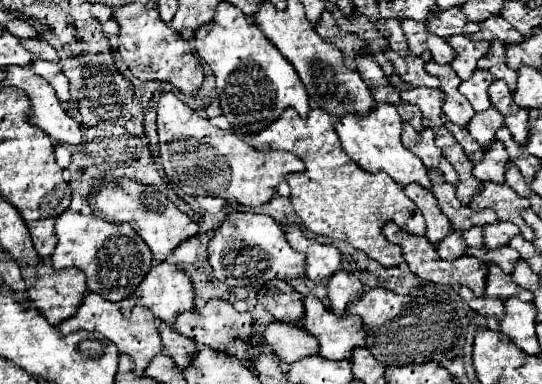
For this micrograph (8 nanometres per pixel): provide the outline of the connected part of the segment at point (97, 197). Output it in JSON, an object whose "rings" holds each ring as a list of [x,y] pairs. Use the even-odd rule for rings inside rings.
{"rings":[[[115,180],[115,182],[101,184],[97,190],[89,194],[89,204],[91,204],[93,214],[103,220],[131,224],[131,228],[151,248],[155,262],[165,260],[175,246],[179,246],[183,240],[199,232],[199,226],[187,214],[183,214],[167,196],[163,196],[153,186],[137,184],[135,180],[123,180],[123,182]]]}

